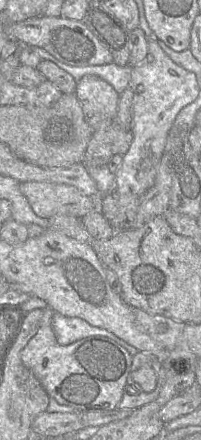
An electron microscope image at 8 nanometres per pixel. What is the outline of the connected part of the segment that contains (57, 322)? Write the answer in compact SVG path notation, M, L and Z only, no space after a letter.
M51 311L51 322L56 341L60 345L69 345L77 340L91 336L103 336L117 342L119 345L124 347L131 356L134 356L139 351L114 333L90 325L87 321L78 317L66 317L58 312Z

